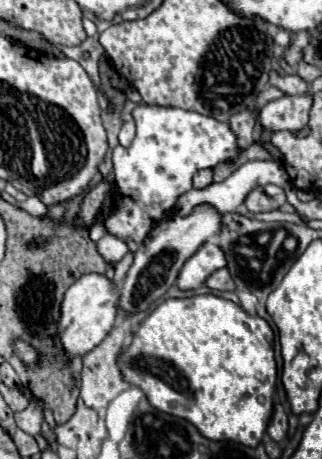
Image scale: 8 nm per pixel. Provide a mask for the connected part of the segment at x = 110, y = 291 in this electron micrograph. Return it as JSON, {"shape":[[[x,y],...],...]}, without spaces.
{"shape":[[[84,274],[80,280],[76,280],[68,292],[64,294],[62,302],[62,316],[58,322],[58,332],[62,338],[62,348],[66,350],[68,358],[84,356],[94,346],[98,346],[106,334],[112,330],[118,316],[118,290],[112,280],[106,278],[106,274]]]}

